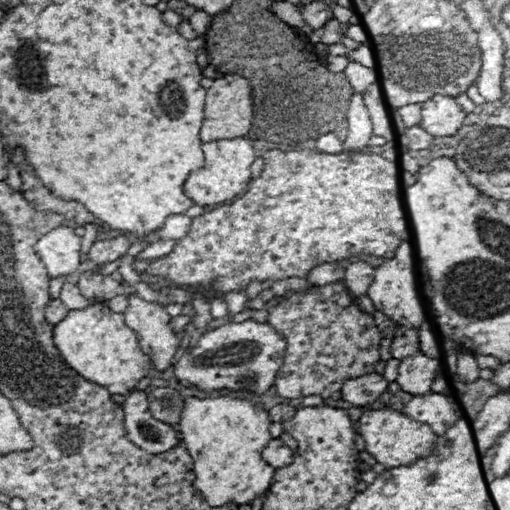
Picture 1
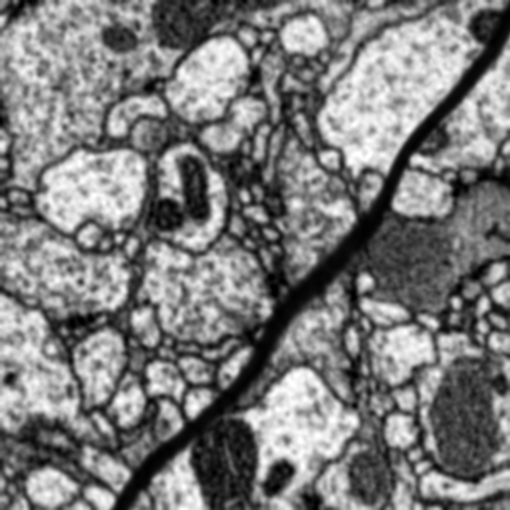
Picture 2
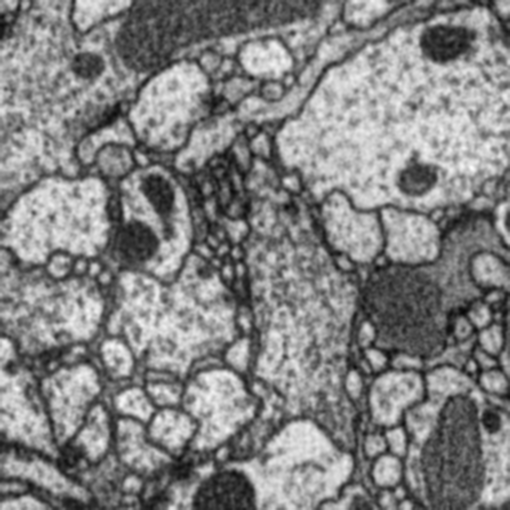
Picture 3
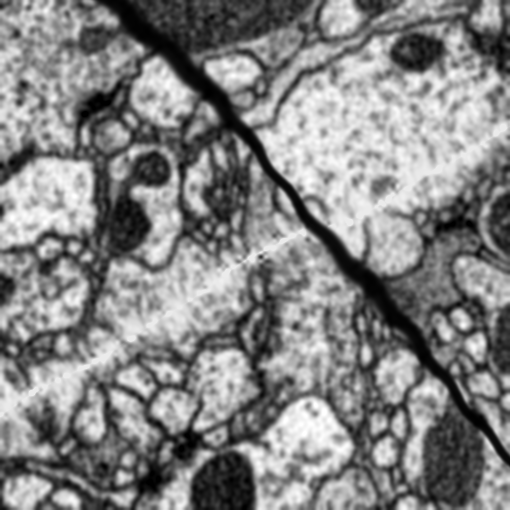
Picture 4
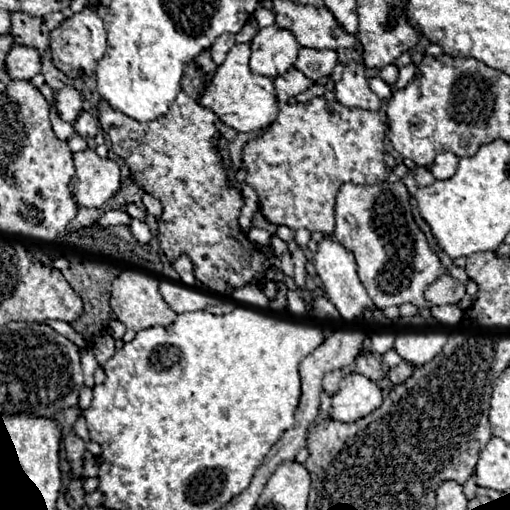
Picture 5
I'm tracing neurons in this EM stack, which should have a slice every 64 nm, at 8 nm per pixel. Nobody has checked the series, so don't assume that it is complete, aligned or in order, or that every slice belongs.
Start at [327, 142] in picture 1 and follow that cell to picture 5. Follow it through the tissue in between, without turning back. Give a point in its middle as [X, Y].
[141, 232]

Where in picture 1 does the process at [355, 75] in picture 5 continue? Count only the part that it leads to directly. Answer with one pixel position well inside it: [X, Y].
[362, 390]

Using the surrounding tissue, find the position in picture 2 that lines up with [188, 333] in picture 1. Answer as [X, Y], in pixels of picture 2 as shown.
[222, 164]

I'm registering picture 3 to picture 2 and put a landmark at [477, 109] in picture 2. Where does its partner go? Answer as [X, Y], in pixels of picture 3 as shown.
[467, 149]

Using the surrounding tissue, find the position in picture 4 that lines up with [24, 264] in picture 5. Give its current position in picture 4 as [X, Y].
[490, 319]

